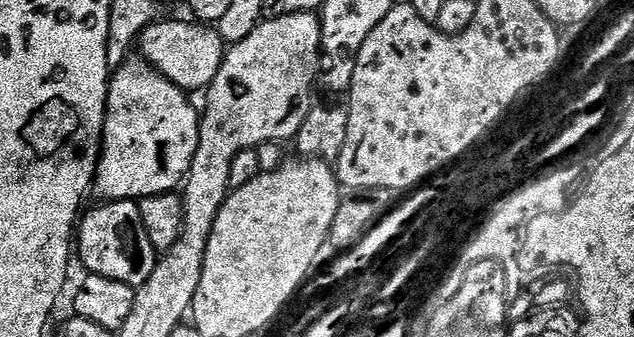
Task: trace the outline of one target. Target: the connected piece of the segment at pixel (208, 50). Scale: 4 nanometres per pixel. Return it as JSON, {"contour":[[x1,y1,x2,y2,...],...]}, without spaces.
{"contour":[[160,19,155,24,146,26,138,38,138,53,178,88,185,91,193,91,192,89,204,91,212,84,214,75,218,75,222,67,226,43,215,28,204,23,188,21]]}

